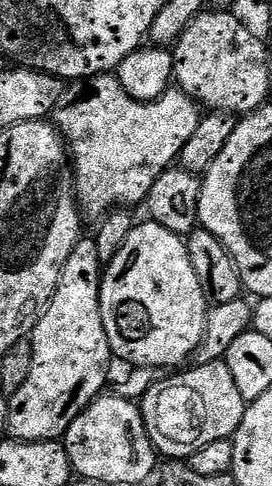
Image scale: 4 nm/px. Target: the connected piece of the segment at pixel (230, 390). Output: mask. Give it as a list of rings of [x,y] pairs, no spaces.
[[[224,359],[185,370],[185,458],[194,456],[203,446],[216,440],[227,440],[241,425],[247,401],[239,394]]]

